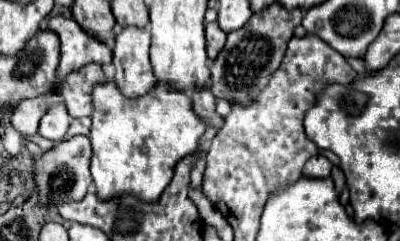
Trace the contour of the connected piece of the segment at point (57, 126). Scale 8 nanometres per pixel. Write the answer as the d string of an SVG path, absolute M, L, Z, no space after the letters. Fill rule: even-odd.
M60 103L60 105L54 105L46 111L46 115L42 117L40 121L40 129L38 133L44 137L44 139L52 139L52 141L62 141L66 131L68 131L68 125L70 125L70 115L66 111L66 107Z

